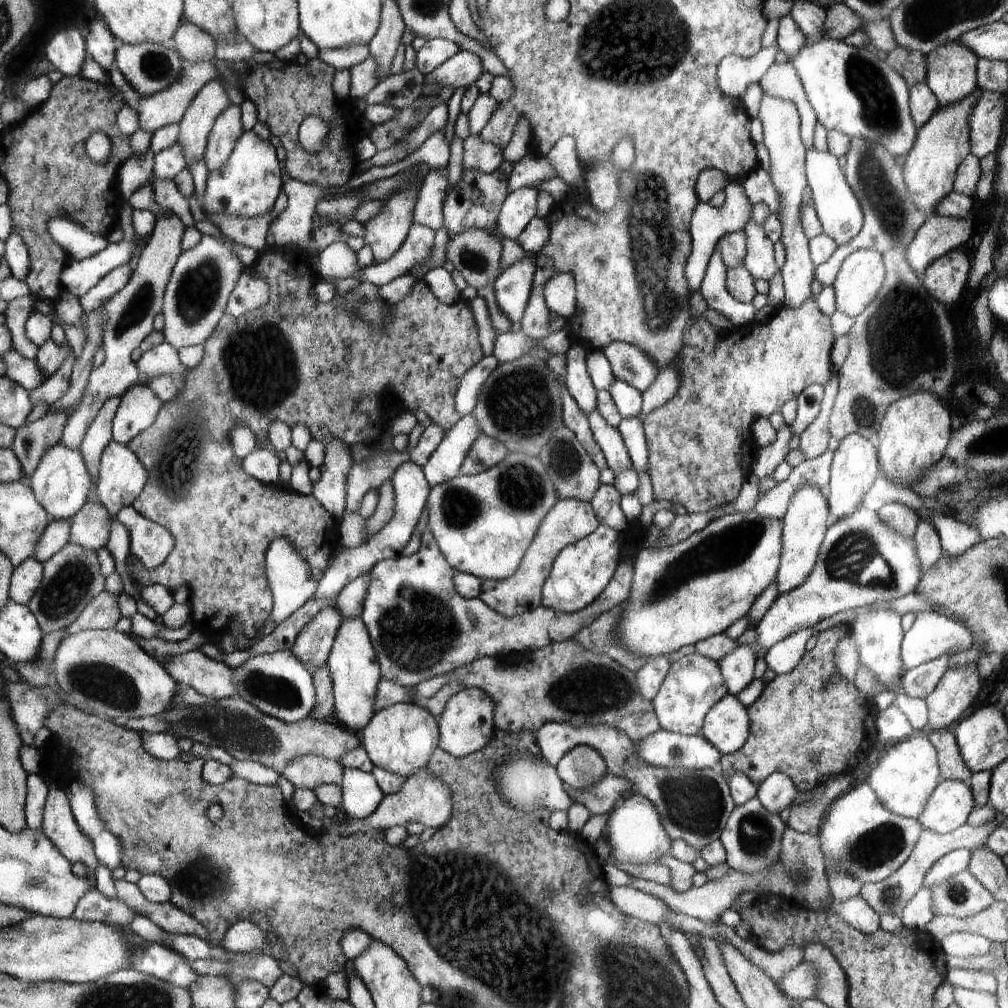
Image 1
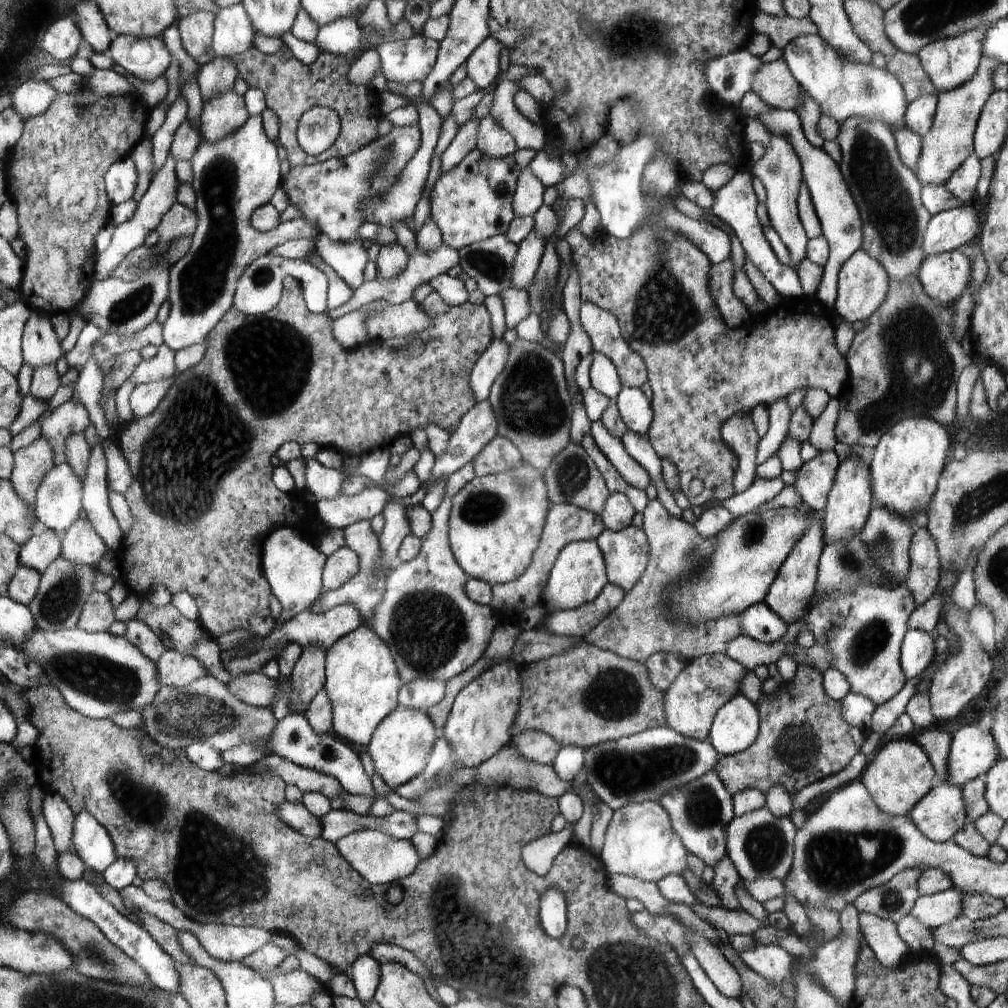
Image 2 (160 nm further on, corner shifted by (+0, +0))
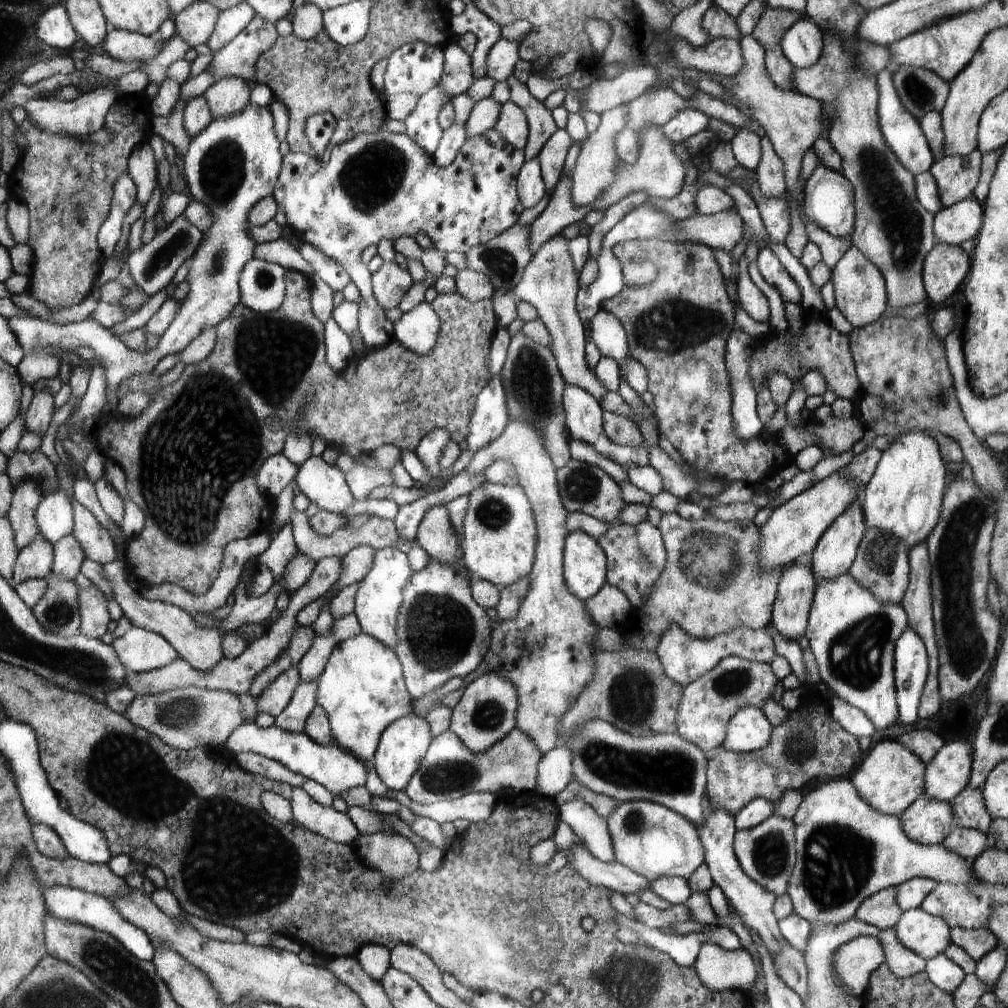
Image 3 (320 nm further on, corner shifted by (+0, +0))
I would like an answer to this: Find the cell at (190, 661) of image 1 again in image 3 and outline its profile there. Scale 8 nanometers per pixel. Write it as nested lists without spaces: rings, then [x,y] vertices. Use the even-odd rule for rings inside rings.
[[[292,666],[292,668],[288,668],[284,674],[280,674],[280,676],[264,690],[262,696],[254,698],[258,712],[266,712],[266,714],[274,717],[281,714],[286,704],[290,702],[292,692],[296,690],[296,686],[298,686],[300,680],[297,666]]]

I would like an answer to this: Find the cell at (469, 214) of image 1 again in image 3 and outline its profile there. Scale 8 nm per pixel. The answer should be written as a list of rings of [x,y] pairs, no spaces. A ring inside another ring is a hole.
[[[381,130],[374,134],[358,134],[357,137],[336,146],[329,157],[319,160],[304,153],[288,152],[282,166],[281,178],[272,194],[277,206],[280,206],[288,219],[296,238],[318,248],[321,254],[328,256],[350,276],[352,283],[360,292],[358,312],[358,330],[366,350],[382,348],[395,341],[393,323],[376,302],[371,284],[371,272],[361,260],[368,246],[402,236],[416,237],[424,232],[432,245],[442,253],[469,253],[474,246],[486,245],[500,237],[513,225],[517,225],[524,213],[524,204],[517,194],[517,178],[525,165],[525,152],[510,146],[498,130],[488,130],[484,134],[467,138],[460,148],[456,159],[443,169],[426,155],[420,144],[406,132],[397,134]]]

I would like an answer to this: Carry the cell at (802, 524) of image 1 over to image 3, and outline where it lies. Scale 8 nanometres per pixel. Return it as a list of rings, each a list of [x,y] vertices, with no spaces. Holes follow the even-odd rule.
[[[794,561],[782,569],[771,624],[784,638],[798,641],[805,635],[816,589],[817,578],[812,566]]]

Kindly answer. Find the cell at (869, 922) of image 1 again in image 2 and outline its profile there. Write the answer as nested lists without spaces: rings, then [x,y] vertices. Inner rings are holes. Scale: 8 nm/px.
[[[859,913],[859,925],[863,938],[884,966],[902,966],[912,948],[898,934],[895,922]]]

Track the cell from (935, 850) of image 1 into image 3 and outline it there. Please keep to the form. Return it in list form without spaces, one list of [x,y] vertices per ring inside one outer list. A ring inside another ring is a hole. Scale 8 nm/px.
[[[890,887],[870,897],[857,911],[856,917],[865,924],[884,929],[897,925],[903,914],[898,903],[898,890]]]

